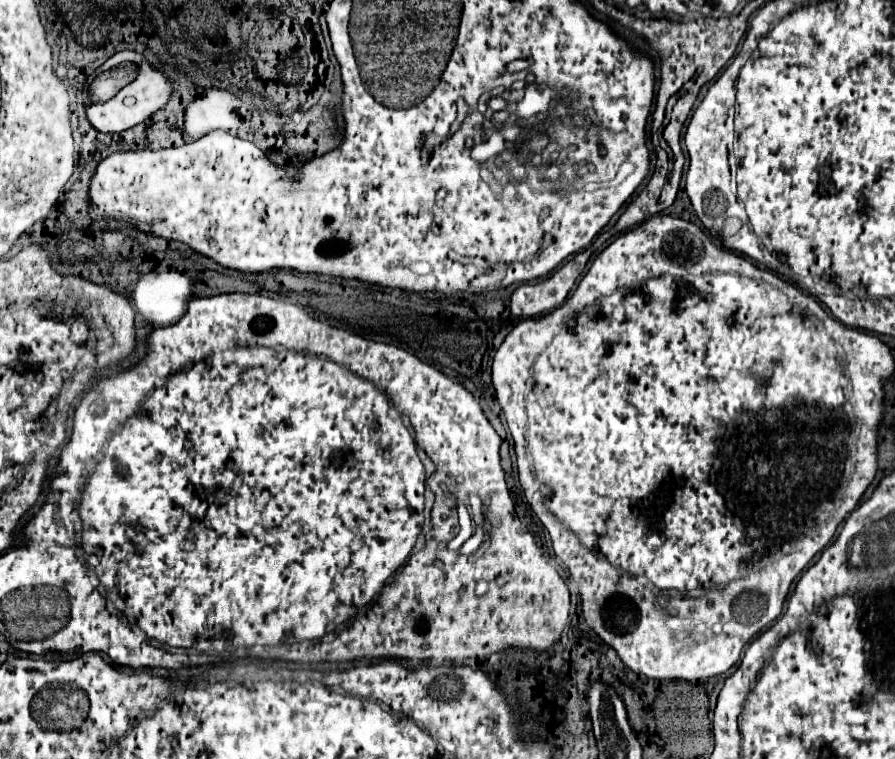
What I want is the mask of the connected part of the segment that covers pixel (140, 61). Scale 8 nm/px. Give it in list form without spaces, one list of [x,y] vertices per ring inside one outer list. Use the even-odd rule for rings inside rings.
[[[123,50],[123,52],[117,52],[115,56],[111,56],[103,66],[99,66],[99,68],[91,74],[89,82],[91,82],[97,74],[101,74],[101,72],[105,72],[105,70],[111,70],[113,66],[117,66],[117,64],[121,64],[121,62],[135,62],[135,64],[139,66],[139,76],[137,76],[131,84],[127,84],[125,88],[121,88],[111,100],[107,100],[107,102],[95,102],[95,104],[87,106],[87,118],[89,118],[89,122],[91,122],[97,130],[101,130],[101,132],[123,132],[123,130],[127,130],[127,128],[133,128],[133,126],[145,122],[147,118],[151,118],[153,112],[165,108],[165,106],[169,104],[173,92],[175,92],[173,80],[169,80],[161,70],[153,68],[153,66],[143,58],[143,54],[137,54],[137,52],[133,52],[133,50]]]

